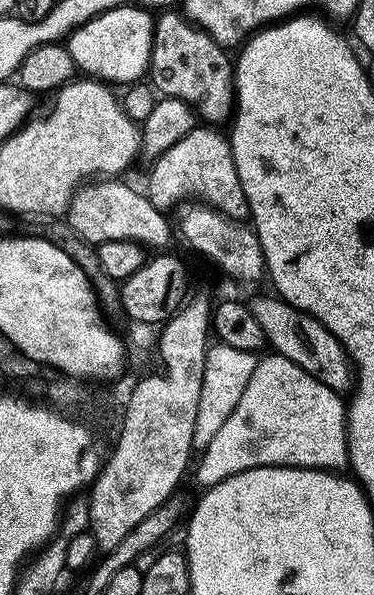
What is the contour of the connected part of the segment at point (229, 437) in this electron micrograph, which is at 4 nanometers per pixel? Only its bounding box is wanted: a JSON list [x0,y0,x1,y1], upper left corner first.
[199,355,351,490]

